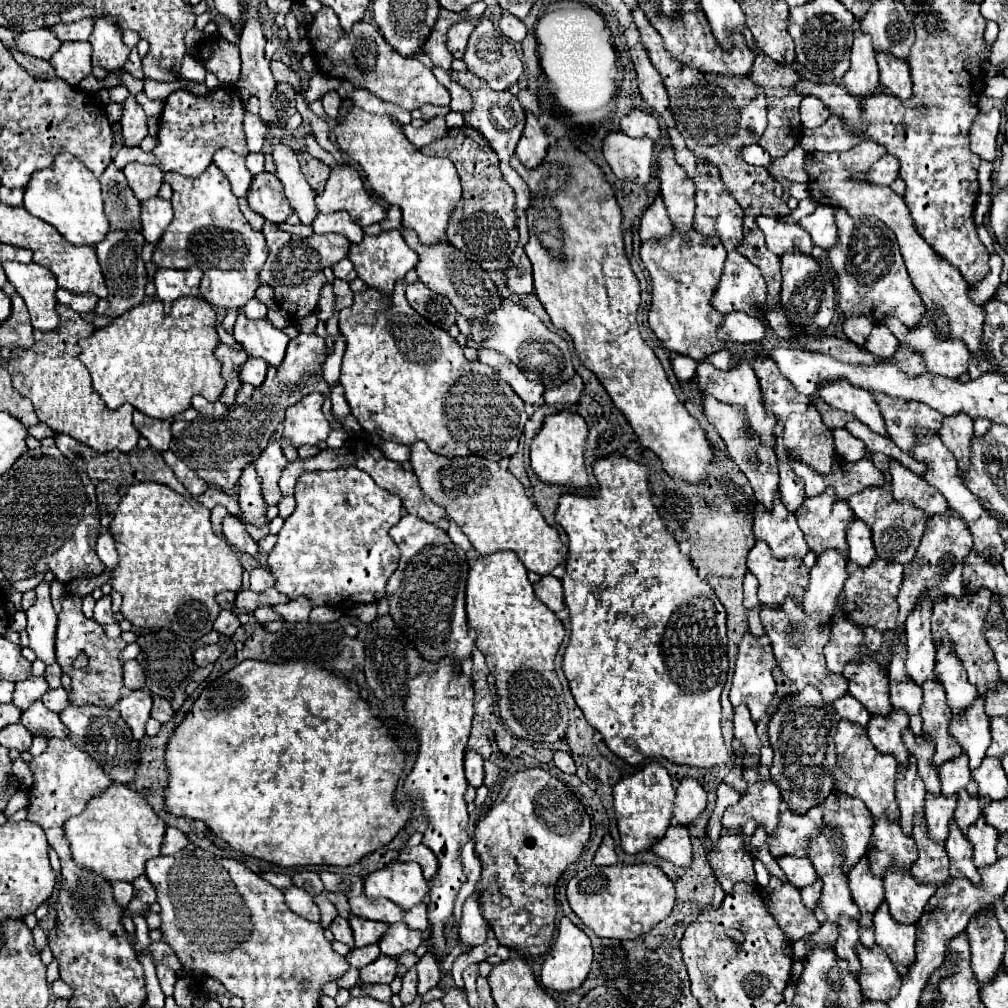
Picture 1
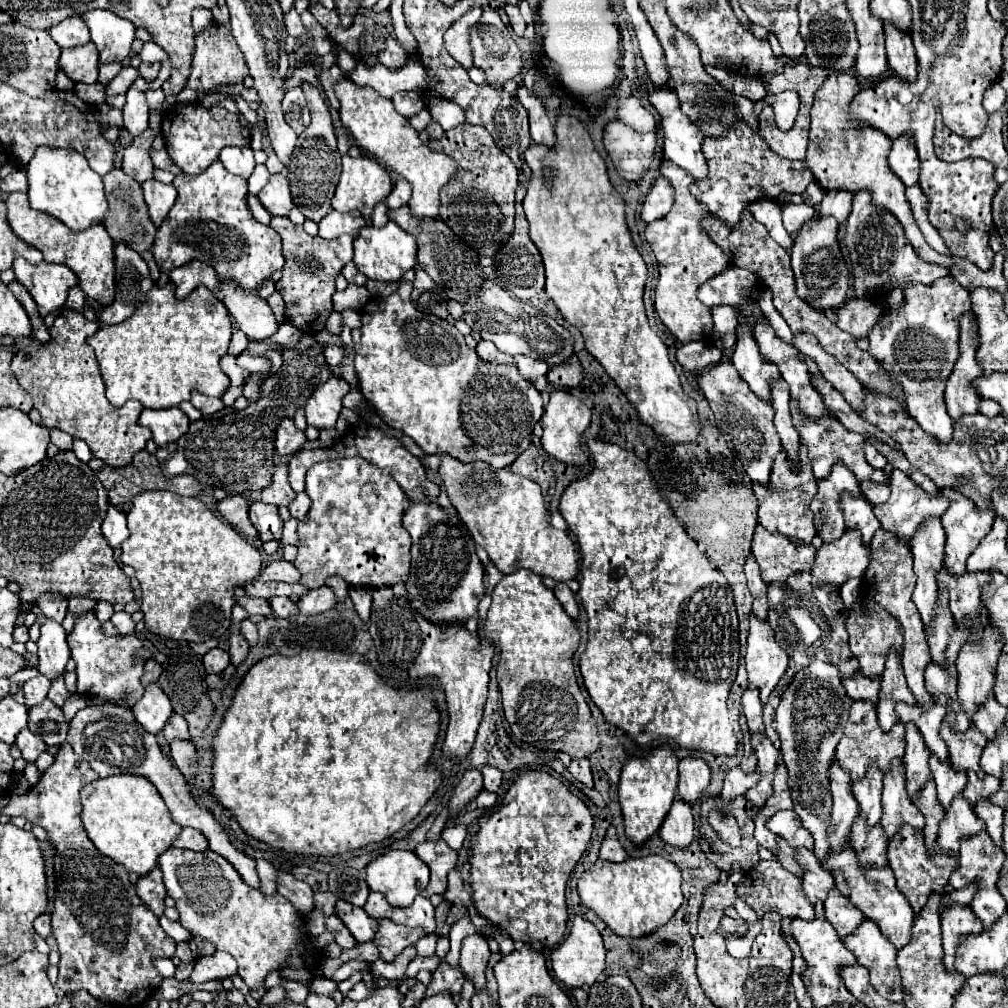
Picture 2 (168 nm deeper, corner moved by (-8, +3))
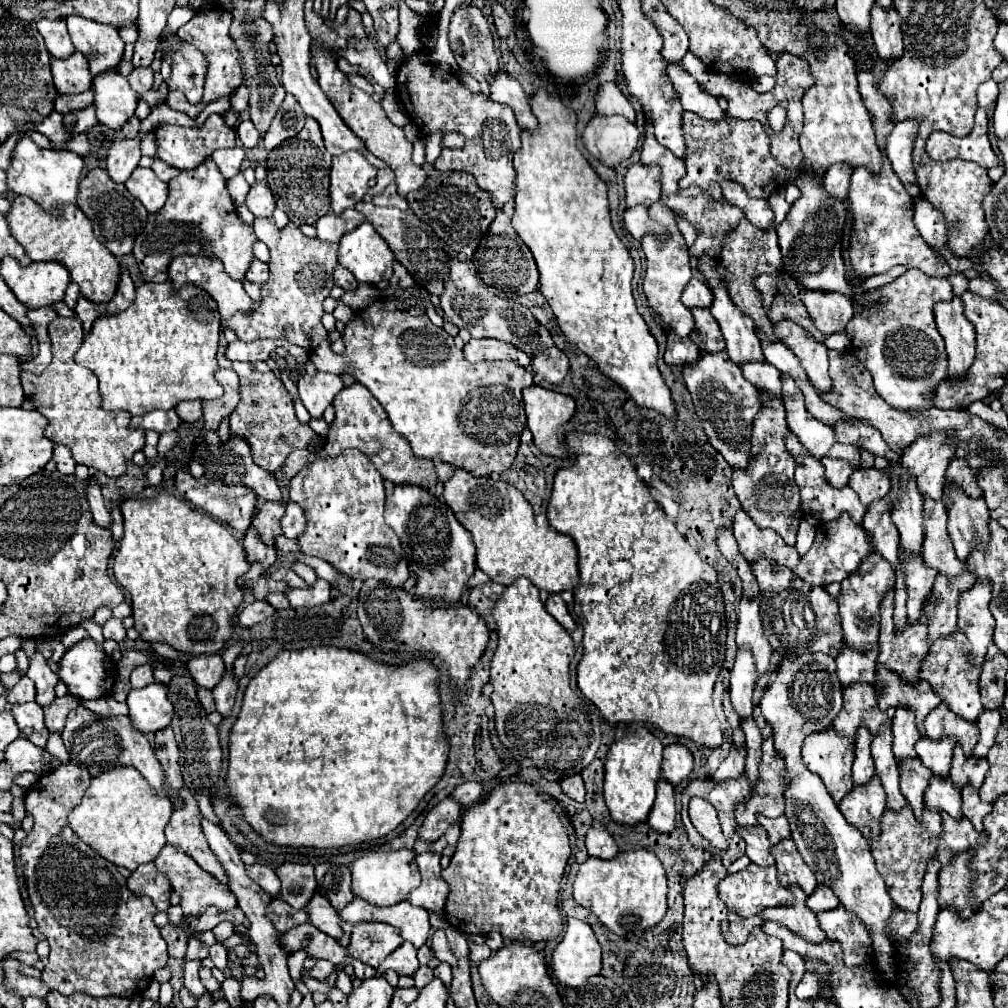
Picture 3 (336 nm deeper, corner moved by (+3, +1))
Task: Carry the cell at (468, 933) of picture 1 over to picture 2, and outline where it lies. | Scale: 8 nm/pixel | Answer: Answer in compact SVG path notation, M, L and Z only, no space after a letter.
M474 933L468 935L462 943L462 955L460 955L460 967L464 971L466 977L470 977L474 981L476 989L484 989L484 971L490 959L490 949L488 949L488 941L484 935Z

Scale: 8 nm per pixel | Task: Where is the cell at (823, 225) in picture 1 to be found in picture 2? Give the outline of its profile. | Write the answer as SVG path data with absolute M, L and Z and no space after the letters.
M830 191L820 203L820 217L834 217L838 223L844 223L852 209L852 193L848 191Z

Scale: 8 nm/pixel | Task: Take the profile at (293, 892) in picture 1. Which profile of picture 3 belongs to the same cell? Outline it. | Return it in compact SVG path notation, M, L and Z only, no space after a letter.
M255 863L255 865L247 865L245 869L247 869L247 875L249 875L265 893L269 893L271 897L275 897L275 895L279 893L281 883L279 883L279 877L275 875L275 871L273 871L271 867L265 867L265 865Z

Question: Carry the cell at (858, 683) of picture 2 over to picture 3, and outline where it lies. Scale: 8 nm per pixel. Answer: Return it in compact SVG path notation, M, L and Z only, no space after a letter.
M843 645L843 651L835 657L837 675L843 685L851 685L857 681L875 683L875 665L877 665L879 645L871 647L871 651L851 651L851 647Z

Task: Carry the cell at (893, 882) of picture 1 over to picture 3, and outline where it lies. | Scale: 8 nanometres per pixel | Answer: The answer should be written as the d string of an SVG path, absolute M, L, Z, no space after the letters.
M905 805L903 811L885 811L881 819L881 833L875 843L871 843L871 853L877 863L877 871L881 873L887 891L897 907L903 911L919 911L921 903L921 883L925 875L927 861L937 853L941 833L941 815L937 811L927 811L923 807L923 821L917 821L911 805Z

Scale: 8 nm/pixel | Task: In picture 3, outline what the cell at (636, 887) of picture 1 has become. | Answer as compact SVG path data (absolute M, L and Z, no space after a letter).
M637 849L637 851L621 851L613 859L603 861L597 857L589 857L577 873L573 885L575 901L589 909L599 921L613 931L615 935L629 935L633 931L645 931L655 927L667 911L667 877L661 861L655 853Z

